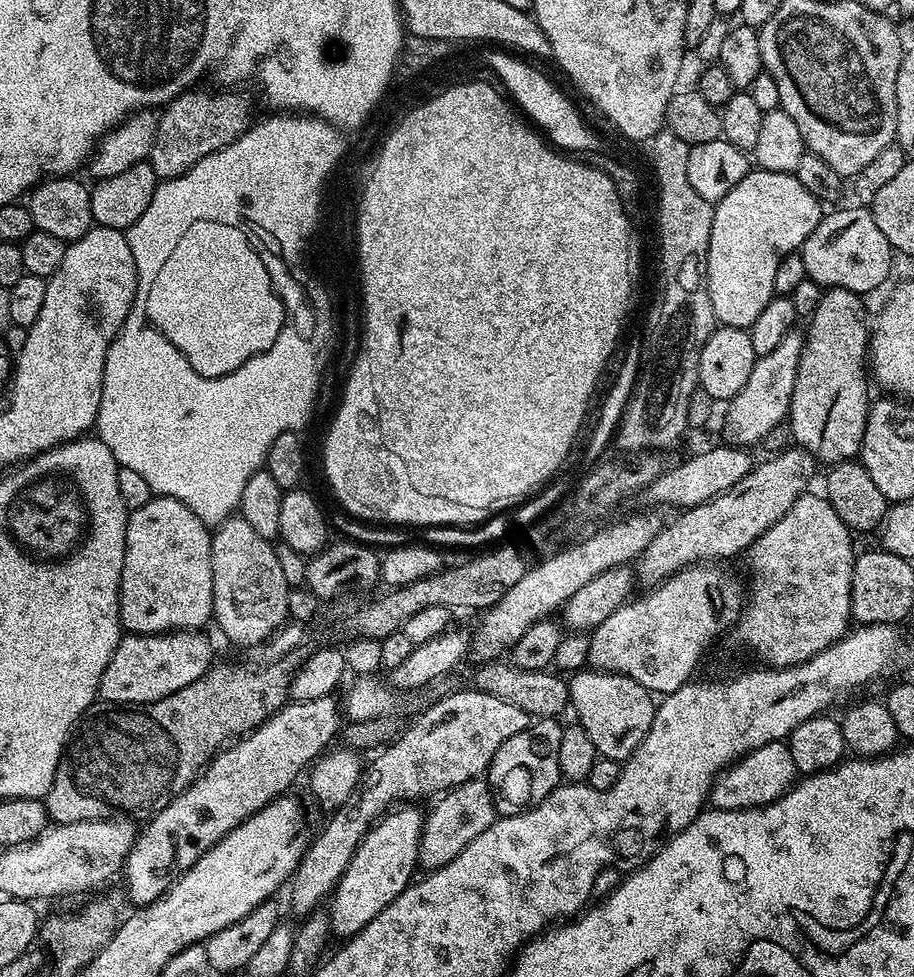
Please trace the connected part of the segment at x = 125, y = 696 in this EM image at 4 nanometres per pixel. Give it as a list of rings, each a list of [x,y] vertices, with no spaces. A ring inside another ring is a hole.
[[[193,630],[191,632],[166,632],[154,636],[125,635],[114,650],[114,654],[102,674],[99,695],[109,704],[135,706],[161,700],[182,690],[182,686],[190,686],[190,682],[202,678],[214,664],[212,644],[203,636],[204,634],[203,631]]]

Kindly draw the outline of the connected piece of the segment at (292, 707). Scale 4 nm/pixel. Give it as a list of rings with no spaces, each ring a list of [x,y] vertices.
[[[335,695],[323,696],[317,700],[288,702],[255,731],[221,751],[187,791],[176,796],[163,810],[155,813],[144,828],[142,826],[139,829],[122,869],[122,878],[126,880],[128,896],[134,902],[133,905],[151,904],[167,891],[176,877],[192,866],[201,854],[212,848],[230,829],[236,828],[270,801],[285,795],[291,789],[288,787],[299,778],[300,771],[304,767],[307,769],[329,747],[327,744],[335,736],[337,739],[342,728],[340,720],[342,721],[342,704]]]

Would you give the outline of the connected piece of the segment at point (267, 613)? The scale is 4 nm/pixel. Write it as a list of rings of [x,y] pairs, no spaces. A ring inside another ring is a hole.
[[[233,514],[212,532],[212,573],[214,574],[214,624],[240,648],[263,645],[272,639],[289,619],[286,578],[273,541],[262,538],[246,518]]]

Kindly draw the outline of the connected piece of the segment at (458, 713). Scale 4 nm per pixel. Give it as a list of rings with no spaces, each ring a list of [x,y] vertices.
[[[469,690],[469,692],[452,692],[449,696],[444,696],[441,698],[437,704],[432,704],[408,729],[405,730],[404,734],[399,738],[399,736],[388,746],[383,749],[384,752],[372,765],[365,767],[362,772],[362,779],[358,785],[358,795],[355,797],[354,805],[356,804],[356,809],[353,812],[348,812],[349,810],[336,810],[331,813],[332,818],[329,820],[328,825],[321,830],[320,833],[315,833],[314,839],[309,843],[308,847],[304,850],[304,856],[300,860],[300,864],[296,868],[295,872],[292,874],[292,879],[290,881],[290,887],[287,889],[288,892],[288,904],[292,907],[292,912],[296,915],[296,918],[303,918],[310,912],[315,912],[321,907],[320,904],[325,903],[326,898],[331,897],[336,891],[336,884],[342,878],[342,874],[346,870],[346,866],[350,866],[350,858],[354,858],[354,854],[358,850],[358,846],[364,841],[364,835],[372,829],[373,824],[384,819],[389,812],[393,811],[397,806],[403,805],[405,802],[420,802],[423,796],[435,797],[437,794],[443,794],[450,788],[456,788],[460,784],[465,784],[471,780],[483,777],[488,771],[490,762],[494,758],[494,754],[498,754],[498,746],[502,746],[502,742],[506,742],[506,738],[514,738],[514,734],[519,732],[524,732],[527,730],[530,723],[530,718],[522,710],[518,710],[518,706],[514,706],[510,702],[502,702],[502,698],[494,698],[494,694],[486,694],[485,692],[477,692],[475,690]]]

